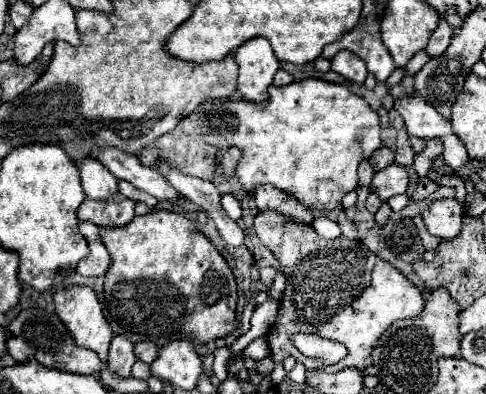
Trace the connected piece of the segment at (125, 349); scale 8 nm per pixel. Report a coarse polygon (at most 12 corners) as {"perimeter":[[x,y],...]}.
{"perimeter":[[116,335],[108,367],[122,377],[136,363],[134,343]]}

